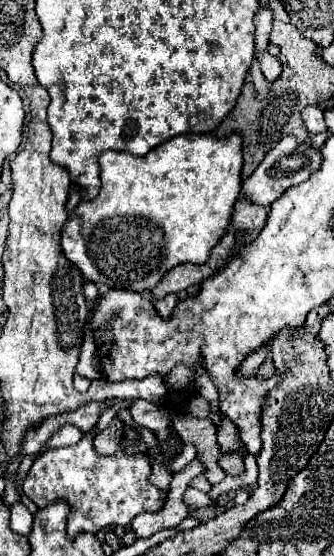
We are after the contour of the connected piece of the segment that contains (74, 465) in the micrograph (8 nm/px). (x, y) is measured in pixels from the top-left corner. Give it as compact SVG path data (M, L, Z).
M82 404L78 410L70 412L70 416L82 416L78 420L84 420L84 422L78 422L82 424L82 430L84 430L84 438L76 444L76 446L68 446L68 448L58 448L58 450L46 450L44 454L40 454L32 468L28 470L28 476L22 484L22 490L24 494L36 504L36 506L46 506L50 502L54 502L56 498L64 498L70 506L72 506L72 512L68 516L68 536L74 538L78 532L92 532L96 534L98 530L104 530L108 526L126 526L132 522L132 518L140 512L156 512L162 508L164 500L166 500L166 494L162 494L156 486L152 486L148 482L148 476L150 476L150 462L146 456L134 452L134 446L126 444L120 452L116 452L114 456L100 456L94 452L94 446L92 446L92 436L90 436L90 430L96 426L100 414L106 410L104 404Z

